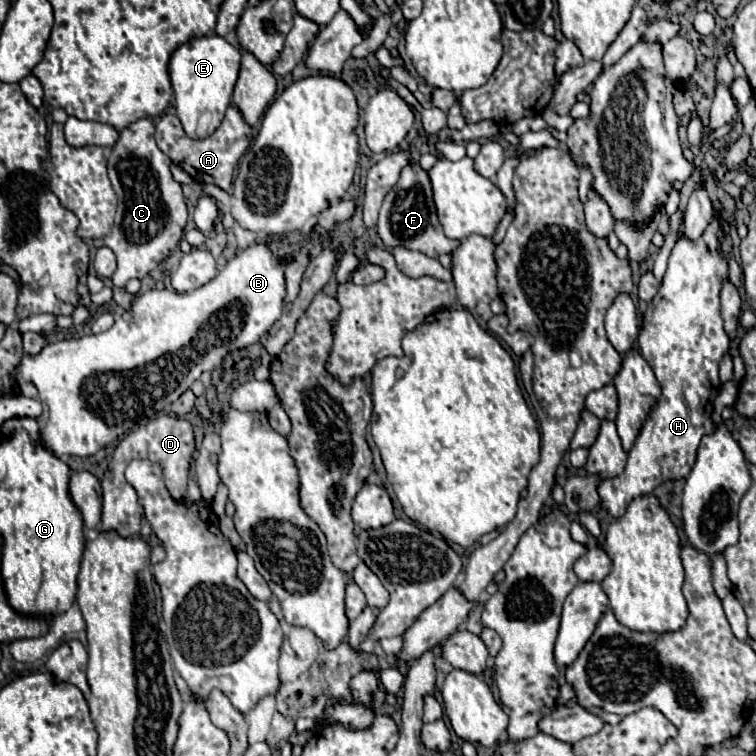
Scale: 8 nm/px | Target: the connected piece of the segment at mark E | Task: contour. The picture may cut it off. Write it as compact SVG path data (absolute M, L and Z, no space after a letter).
M216 34L192 38L172 54L168 68L174 86L176 114L184 132L190 138L204 138L204 134L212 134L212 130L216 130L224 120L224 112L230 106L240 72L240 50Z

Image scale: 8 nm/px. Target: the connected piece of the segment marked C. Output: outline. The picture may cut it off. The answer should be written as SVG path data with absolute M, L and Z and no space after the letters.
M142 118L120 132L116 146L108 156L108 176L118 194L118 210L110 236L96 240L96 246L108 246L118 260L112 284L124 288L130 278L142 280L164 262L180 244L188 220L188 206L182 186L172 178L172 160L154 142L154 124Z

